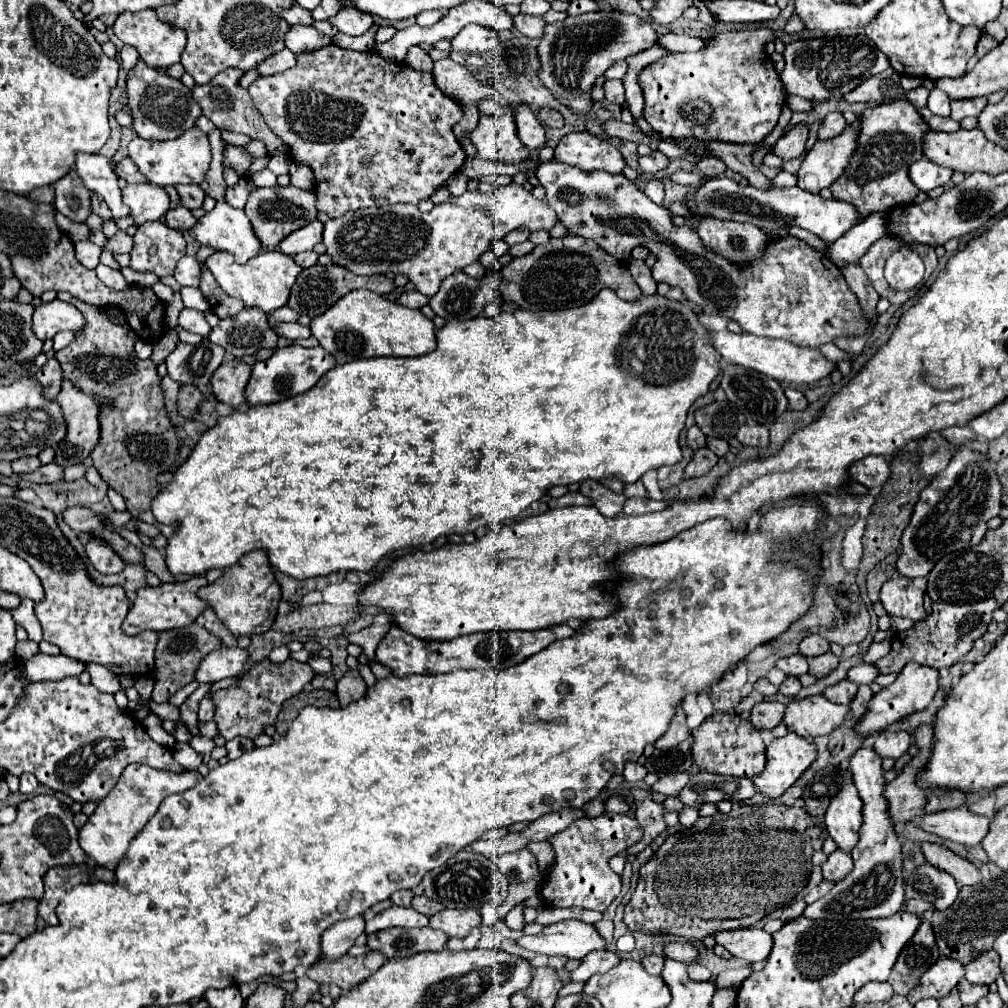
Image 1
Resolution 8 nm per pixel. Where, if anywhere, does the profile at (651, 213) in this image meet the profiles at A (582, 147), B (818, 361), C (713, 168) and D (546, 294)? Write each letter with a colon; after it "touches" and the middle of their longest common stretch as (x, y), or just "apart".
A: touches (586, 169)
B: touches (781, 339)
C: apart
D: touches (596, 244)

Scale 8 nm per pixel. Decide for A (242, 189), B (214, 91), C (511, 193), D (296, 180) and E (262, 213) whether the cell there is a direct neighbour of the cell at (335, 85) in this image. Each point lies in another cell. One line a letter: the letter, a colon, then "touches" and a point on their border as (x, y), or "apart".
A: apart
B: touches (261, 114)
C: touches (374, 207)
D: touches (309, 169)
E: touches (315, 201)

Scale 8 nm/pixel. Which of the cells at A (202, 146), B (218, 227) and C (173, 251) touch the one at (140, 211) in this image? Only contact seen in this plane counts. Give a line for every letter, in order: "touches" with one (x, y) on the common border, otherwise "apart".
A: touches (155, 183)
B: apart
C: touches (149, 221)

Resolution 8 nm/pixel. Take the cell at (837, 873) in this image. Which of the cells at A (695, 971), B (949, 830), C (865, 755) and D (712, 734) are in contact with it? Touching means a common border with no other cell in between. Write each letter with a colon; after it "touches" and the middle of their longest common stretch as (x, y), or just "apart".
A: apart
B: apart
C: touches (850, 871)
D: apart

